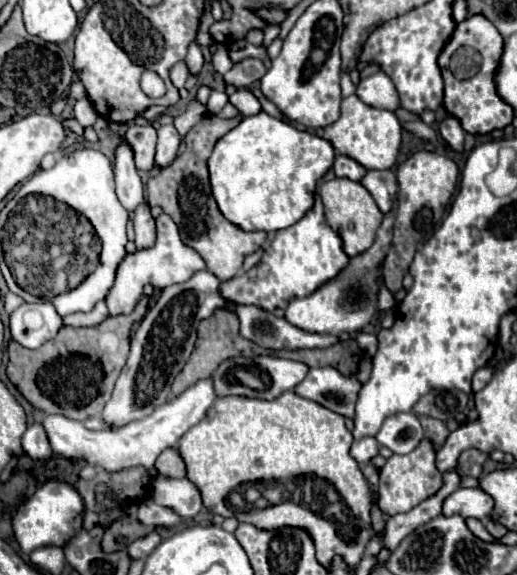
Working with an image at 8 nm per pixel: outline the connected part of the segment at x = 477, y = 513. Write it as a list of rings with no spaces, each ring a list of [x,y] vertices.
[[[459,488],[445,500],[443,514],[461,514],[485,522],[493,512],[493,504],[493,498],[481,488]]]

